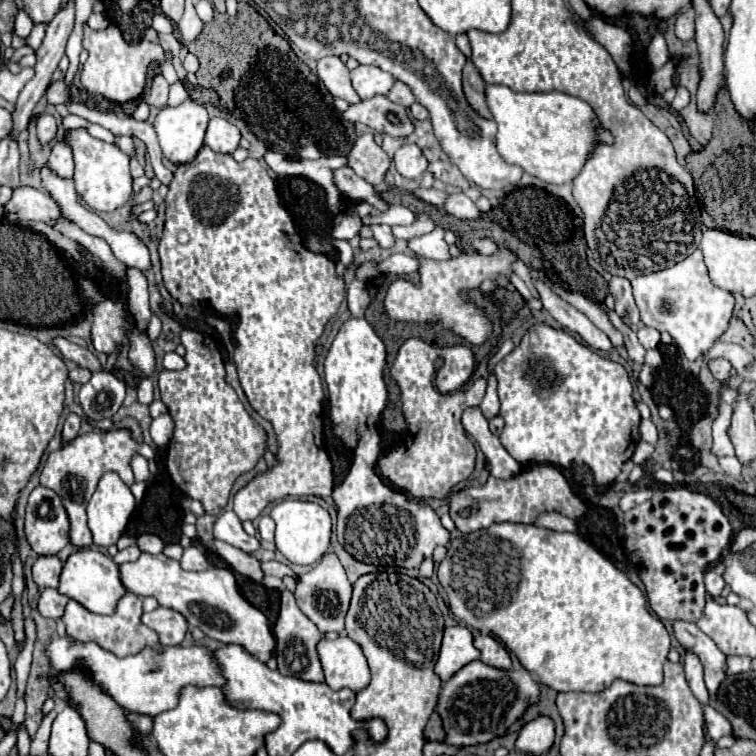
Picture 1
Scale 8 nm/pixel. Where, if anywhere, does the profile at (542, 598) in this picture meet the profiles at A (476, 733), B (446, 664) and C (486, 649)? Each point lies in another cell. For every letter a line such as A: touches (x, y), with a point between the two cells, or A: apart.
A: touches (528, 673)
B: touches (466, 625)
C: touches (498, 640)

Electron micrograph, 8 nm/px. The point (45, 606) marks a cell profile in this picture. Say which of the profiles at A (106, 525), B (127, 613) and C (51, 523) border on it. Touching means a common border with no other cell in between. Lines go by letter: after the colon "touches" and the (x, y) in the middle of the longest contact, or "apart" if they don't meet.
A: apart
B: touches (64, 608)
C: apart

